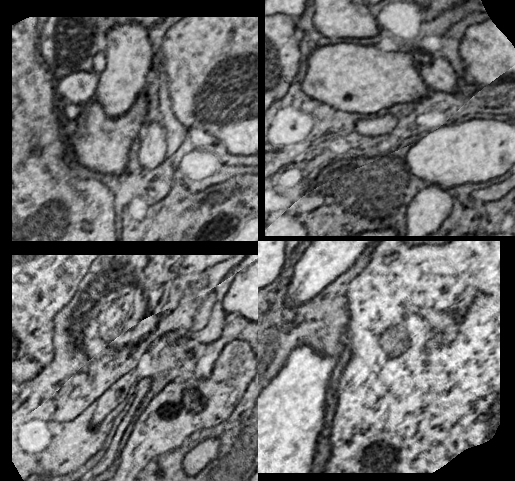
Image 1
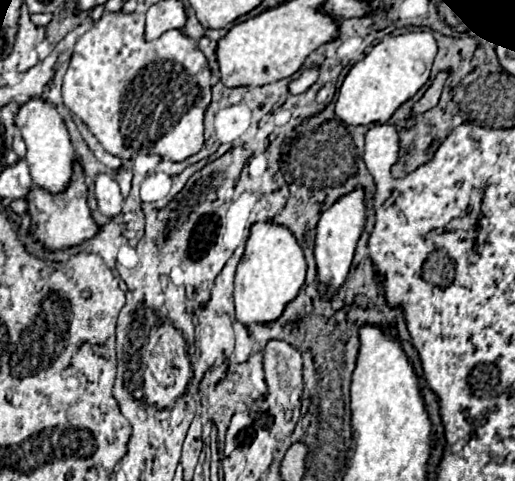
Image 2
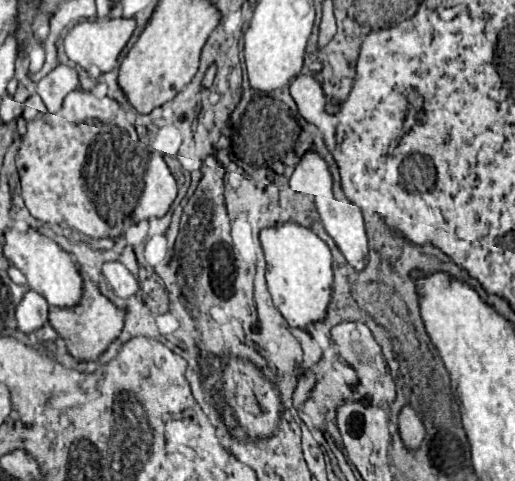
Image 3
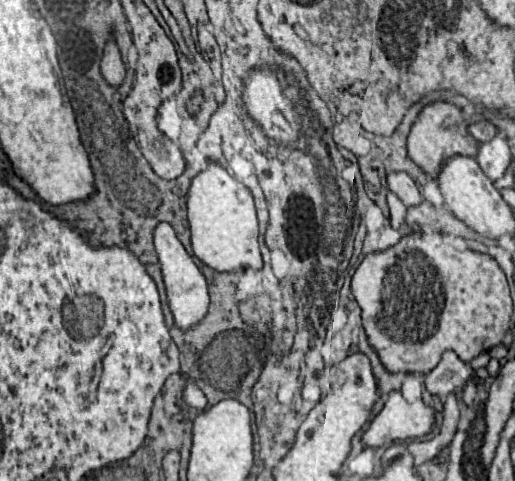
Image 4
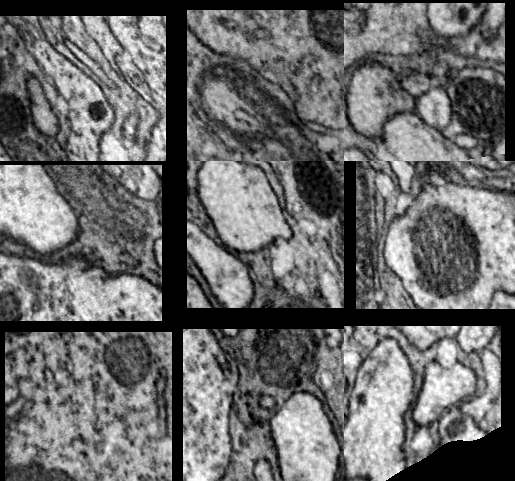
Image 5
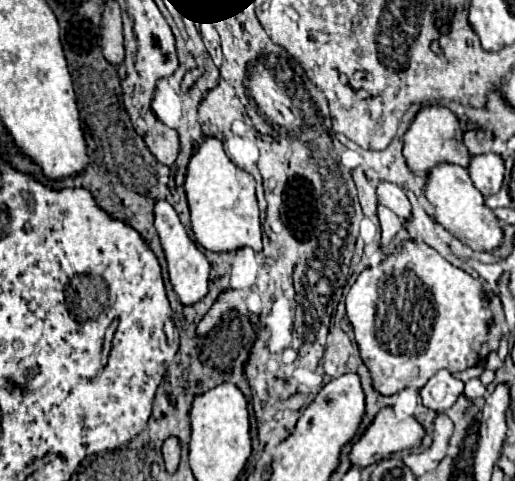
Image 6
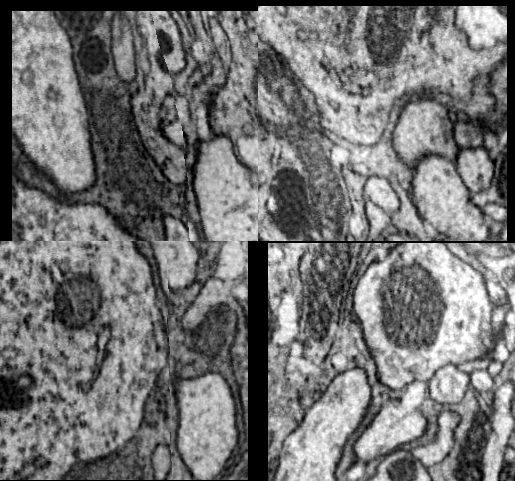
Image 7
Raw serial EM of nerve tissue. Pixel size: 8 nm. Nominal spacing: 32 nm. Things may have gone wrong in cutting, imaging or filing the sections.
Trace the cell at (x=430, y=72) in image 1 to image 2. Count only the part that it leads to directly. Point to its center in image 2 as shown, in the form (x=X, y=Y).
(x=339, y=4)

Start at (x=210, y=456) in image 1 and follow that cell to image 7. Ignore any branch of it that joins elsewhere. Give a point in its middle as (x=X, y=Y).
(x=124, y=50)

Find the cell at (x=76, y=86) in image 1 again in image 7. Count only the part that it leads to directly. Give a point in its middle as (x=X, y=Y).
(x=475, y=167)

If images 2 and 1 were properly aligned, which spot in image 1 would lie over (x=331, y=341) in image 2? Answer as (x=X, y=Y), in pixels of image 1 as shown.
(x=265, y=349)

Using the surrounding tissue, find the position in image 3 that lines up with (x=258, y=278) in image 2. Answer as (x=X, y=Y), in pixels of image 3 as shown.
(x=288, y=278)

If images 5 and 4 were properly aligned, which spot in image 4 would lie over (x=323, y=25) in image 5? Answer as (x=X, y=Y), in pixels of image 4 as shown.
(x=389, y=31)

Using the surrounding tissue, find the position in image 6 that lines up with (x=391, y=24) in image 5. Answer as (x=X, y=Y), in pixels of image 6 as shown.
(x=473, y=79)

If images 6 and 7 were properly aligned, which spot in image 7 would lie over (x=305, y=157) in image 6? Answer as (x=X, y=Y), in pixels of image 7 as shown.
(x=296, y=153)

